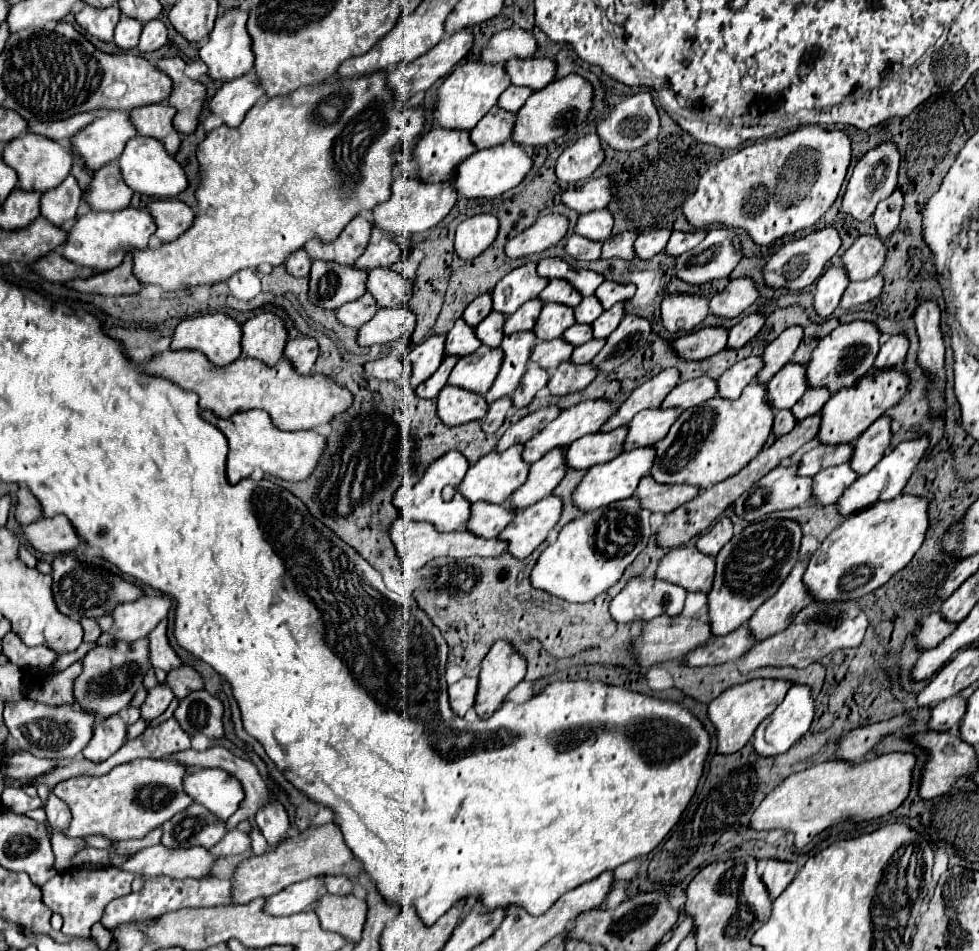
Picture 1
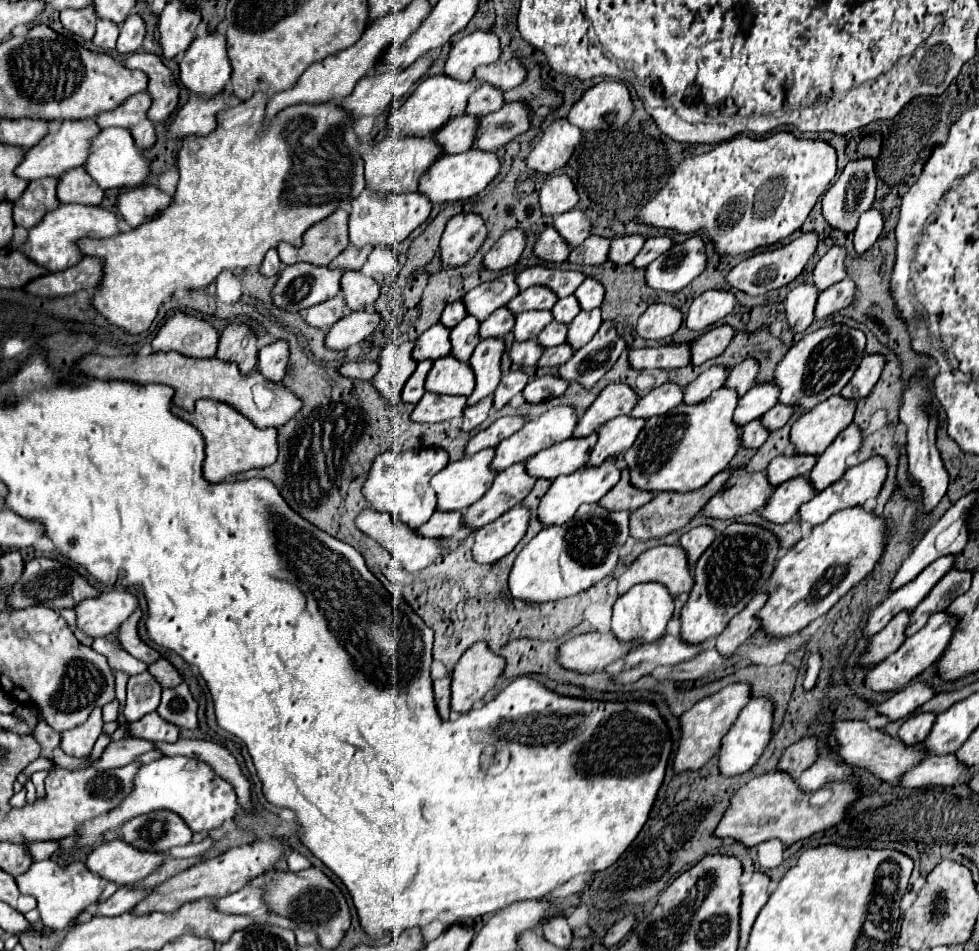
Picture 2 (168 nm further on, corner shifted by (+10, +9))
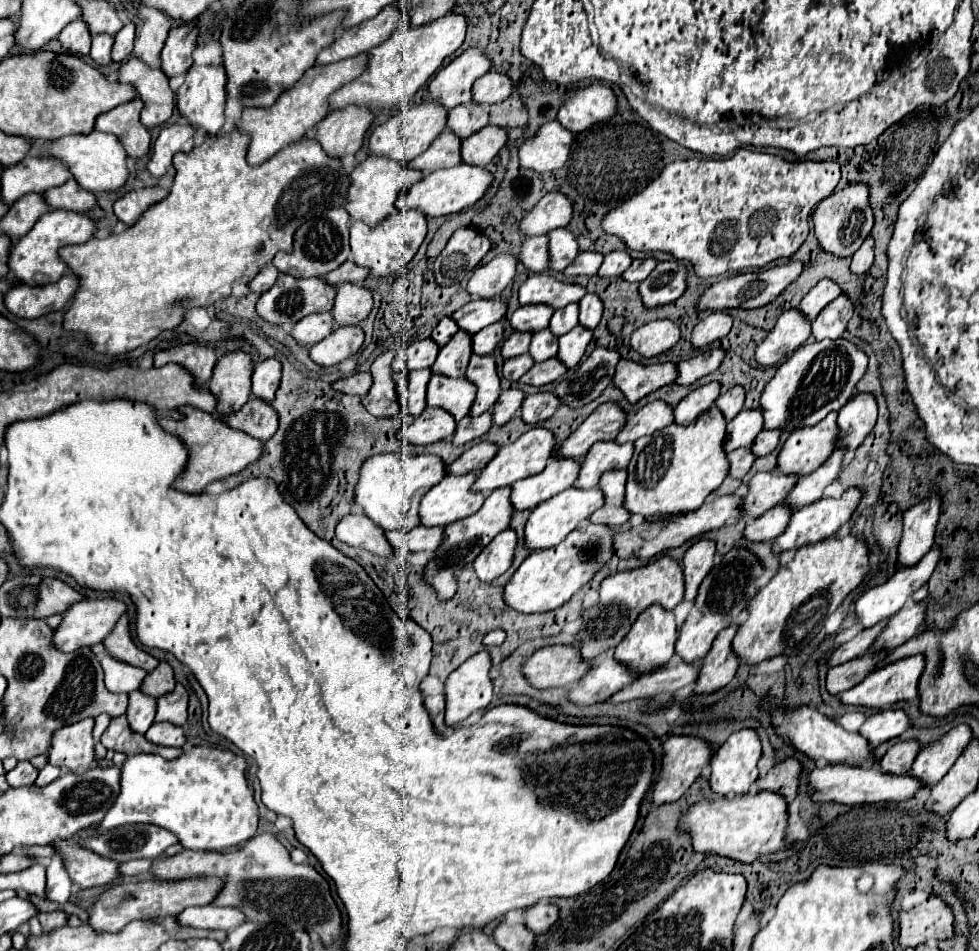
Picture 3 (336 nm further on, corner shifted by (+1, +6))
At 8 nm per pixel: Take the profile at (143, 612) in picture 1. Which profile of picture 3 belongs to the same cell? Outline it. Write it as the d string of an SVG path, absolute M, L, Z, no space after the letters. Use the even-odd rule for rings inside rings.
M115 597L79 601L63 613L65 619L55 631L55 647L69 653L101 643L125 613L127 605Z

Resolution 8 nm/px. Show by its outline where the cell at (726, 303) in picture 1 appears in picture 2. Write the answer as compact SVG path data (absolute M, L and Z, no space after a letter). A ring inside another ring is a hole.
M706 290L700 294L688 310L686 328L688 330L704 330L716 322L720 322L726 314L732 312L736 300L732 292L726 290Z

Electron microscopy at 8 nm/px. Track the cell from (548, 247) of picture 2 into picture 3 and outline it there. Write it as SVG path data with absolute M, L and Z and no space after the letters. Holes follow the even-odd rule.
M535 235L525 239L521 247L521 261L527 269L535 273L551 273L549 263L549 235Z

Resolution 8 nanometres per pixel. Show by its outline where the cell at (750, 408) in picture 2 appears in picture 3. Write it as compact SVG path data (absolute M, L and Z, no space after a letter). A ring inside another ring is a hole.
M743 409L735 419L729 421L729 439L725 441L725 451L749 447L759 435L759 431L763 431L763 411Z

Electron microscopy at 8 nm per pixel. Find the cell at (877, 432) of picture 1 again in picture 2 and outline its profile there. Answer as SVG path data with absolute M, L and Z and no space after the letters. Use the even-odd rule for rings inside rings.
M850 424L848 428L844 428L810 470L808 480L812 488L816 492L822 492L834 480L840 480L846 470L846 458L854 458L860 444L862 444L860 428L856 424Z

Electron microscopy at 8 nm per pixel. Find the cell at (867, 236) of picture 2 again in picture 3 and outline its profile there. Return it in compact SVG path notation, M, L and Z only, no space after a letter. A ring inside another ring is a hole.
M869 235L863 245L857 249L857 253L853 255L853 263L851 263L851 271L861 275L865 273L871 265L873 265L873 251L875 251L875 239Z

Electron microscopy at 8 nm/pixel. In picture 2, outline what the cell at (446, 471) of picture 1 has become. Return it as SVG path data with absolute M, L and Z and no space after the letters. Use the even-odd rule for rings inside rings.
M424 448L424 450L400 452L396 456L392 452L384 452L384 454L376 456L376 460L372 462L372 468L368 470L368 480L364 480L362 494L372 510L388 512L392 516L392 520L400 520L408 528L418 528L424 524L424 520L428 520L436 512L436 494L430 488L430 478L434 474L438 474L446 464L448 464L448 454L442 448Z

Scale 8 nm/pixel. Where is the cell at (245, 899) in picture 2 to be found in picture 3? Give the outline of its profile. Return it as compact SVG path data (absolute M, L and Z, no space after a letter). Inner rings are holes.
M203 905L203 907L187 907L183 913L177 915L177 919L189 927L231 931L233 927L245 923L245 913L237 907Z

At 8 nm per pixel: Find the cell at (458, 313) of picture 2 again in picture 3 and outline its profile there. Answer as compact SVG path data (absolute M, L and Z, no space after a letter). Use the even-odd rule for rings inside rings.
M445 317L445 319L441 319L441 323L433 329L433 335L431 335L431 337L437 341L439 347L443 347L443 345L449 343L449 339L451 339L457 331L459 331L459 327L457 327L457 323L453 321L453 317Z

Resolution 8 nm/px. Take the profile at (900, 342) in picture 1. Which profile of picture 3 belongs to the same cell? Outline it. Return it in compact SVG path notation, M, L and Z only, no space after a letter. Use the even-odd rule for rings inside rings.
M857 393L855 397L845 403L845 407L839 411L839 443L837 447L849 447L857 449L865 435L873 429L877 421L877 401L873 393Z

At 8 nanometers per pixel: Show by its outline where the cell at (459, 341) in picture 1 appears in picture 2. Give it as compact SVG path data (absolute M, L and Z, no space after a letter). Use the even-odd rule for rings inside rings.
M442 324L428 328L428 332L416 338L416 344L412 348L412 358L422 362L422 360L438 360L442 356L448 356L450 354L448 336L450 336L450 330L444 328Z

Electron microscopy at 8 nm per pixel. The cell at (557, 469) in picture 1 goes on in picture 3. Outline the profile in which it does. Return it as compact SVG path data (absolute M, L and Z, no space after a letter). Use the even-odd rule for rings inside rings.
M499 487L497 491L491 491L491 495L483 503L483 507L475 515L445 527L445 543L441 543L441 547L437 549L435 559L429 561L427 567L425 567L425 579L435 587L437 595L441 595L441 599L451 599L455 595L455 589L457 589L455 579L457 579L457 573L461 571L461 567L471 565L473 559L481 553L481 549L497 533L501 533L503 529L509 527L511 513L513 513L511 487Z

